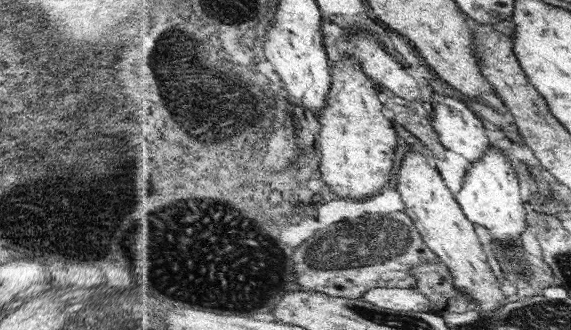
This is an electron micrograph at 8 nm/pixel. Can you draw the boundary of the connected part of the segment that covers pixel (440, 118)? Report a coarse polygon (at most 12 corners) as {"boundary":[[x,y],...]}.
{"boundary":[[437,94],[430,123],[446,149],[470,162],[490,149],[464,103]]}

